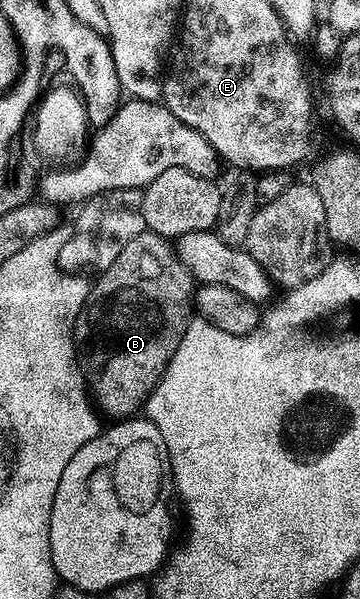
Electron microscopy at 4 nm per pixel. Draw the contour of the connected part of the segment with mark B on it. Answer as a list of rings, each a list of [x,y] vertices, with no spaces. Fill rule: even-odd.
[[[148,230],[134,238],[96,280],[89,293],[89,303],[75,329],[79,356],[96,403],[105,407],[107,415],[113,416],[109,418],[129,418],[142,411],[153,387],[167,370],[171,354],[175,354],[179,346],[179,338],[183,338],[187,330],[195,312],[195,281],[177,256],[174,245],[166,237]]]

